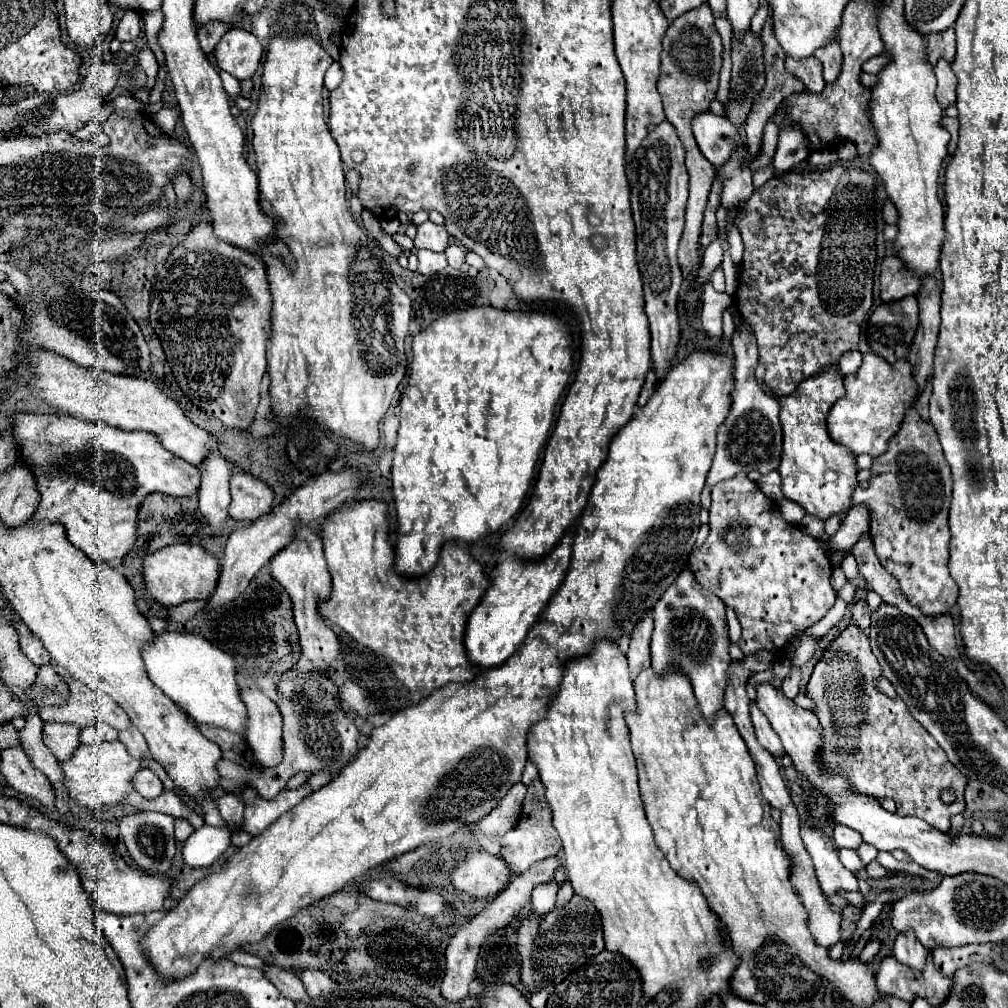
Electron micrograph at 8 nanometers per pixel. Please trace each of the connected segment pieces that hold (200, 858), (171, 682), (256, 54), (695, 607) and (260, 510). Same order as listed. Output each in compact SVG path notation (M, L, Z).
M203 826L195 830L185 842L183 842L183 862L189 868L207 868L211 866L229 846L231 834L235 828L213 828Z
M163 632L155 634L155 640L143 652L147 674L151 682L161 688L195 724L209 724L215 728L229 730L233 734L245 736L247 730L247 706L241 700L239 684L235 680L235 660L231 654L213 646L199 634L181 634L181 632Z
M231 28L215 48L215 60L221 70L227 70L237 80L251 78L257 70L264 48L247 30Z
M687 566L677 580L667 588L661 600L653 608L655 630L651 638L651 666L655 672L663 672L667 666L681 668L691 684L701 712L711 718L723 708L725 696L725 664L729 664L729 634L725 604L701 586Z
M227 460L231 468L231 504L229 516L237 522L253 524L267 516L275 508L275 492L261 478L241 470L233 460Z

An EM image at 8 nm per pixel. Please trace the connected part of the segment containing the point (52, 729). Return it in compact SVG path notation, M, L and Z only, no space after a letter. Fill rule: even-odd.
M45 724L43 742L59 762L65 762L79 748L79 728L73 724Z

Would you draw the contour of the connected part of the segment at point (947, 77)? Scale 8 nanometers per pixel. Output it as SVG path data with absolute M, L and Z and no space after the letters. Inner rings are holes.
M941 58L937 64L935 64L935 76L937 76L937 100L943 108L947 108L951 102L955 102L955 88L957 88L957 78L951 70L951 64Z

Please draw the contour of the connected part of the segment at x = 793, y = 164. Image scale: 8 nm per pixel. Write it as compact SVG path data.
M781 132L777 152L773 156L773 174L781 176L789 172L789 168L797 168L805 158L809 156L809 150L805 148L805 136L801 132Z

